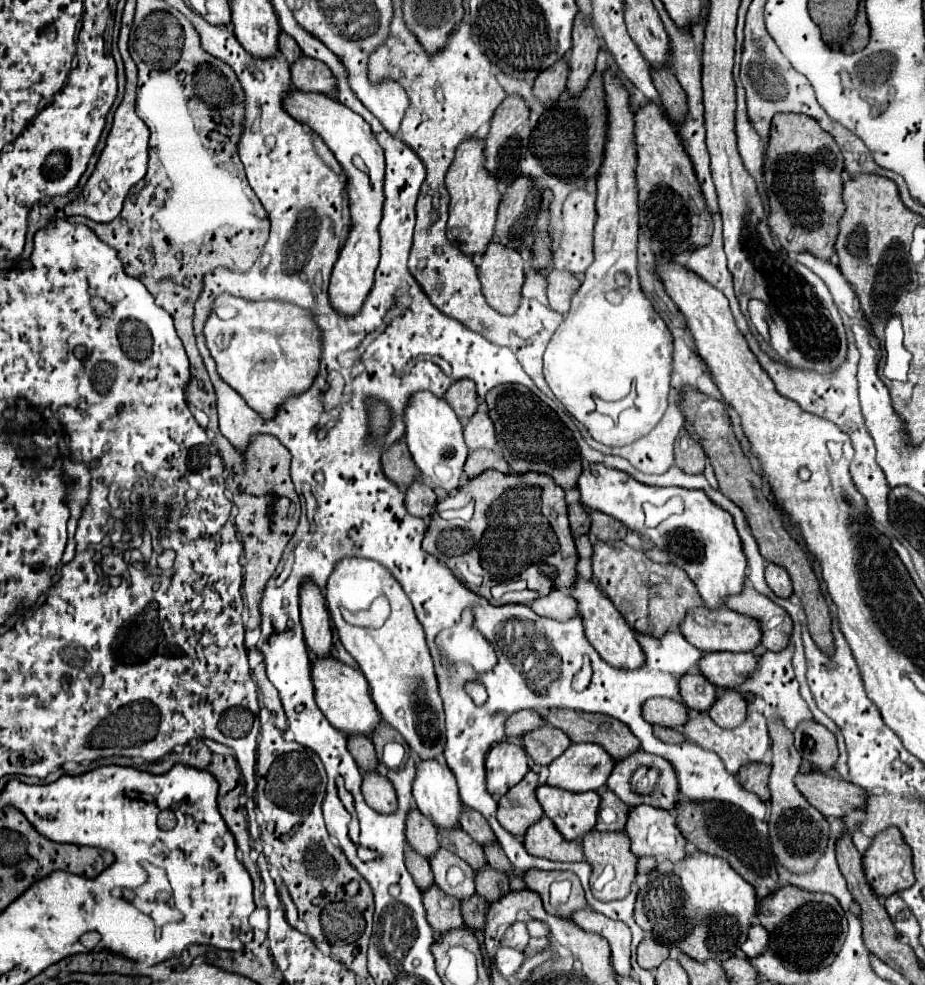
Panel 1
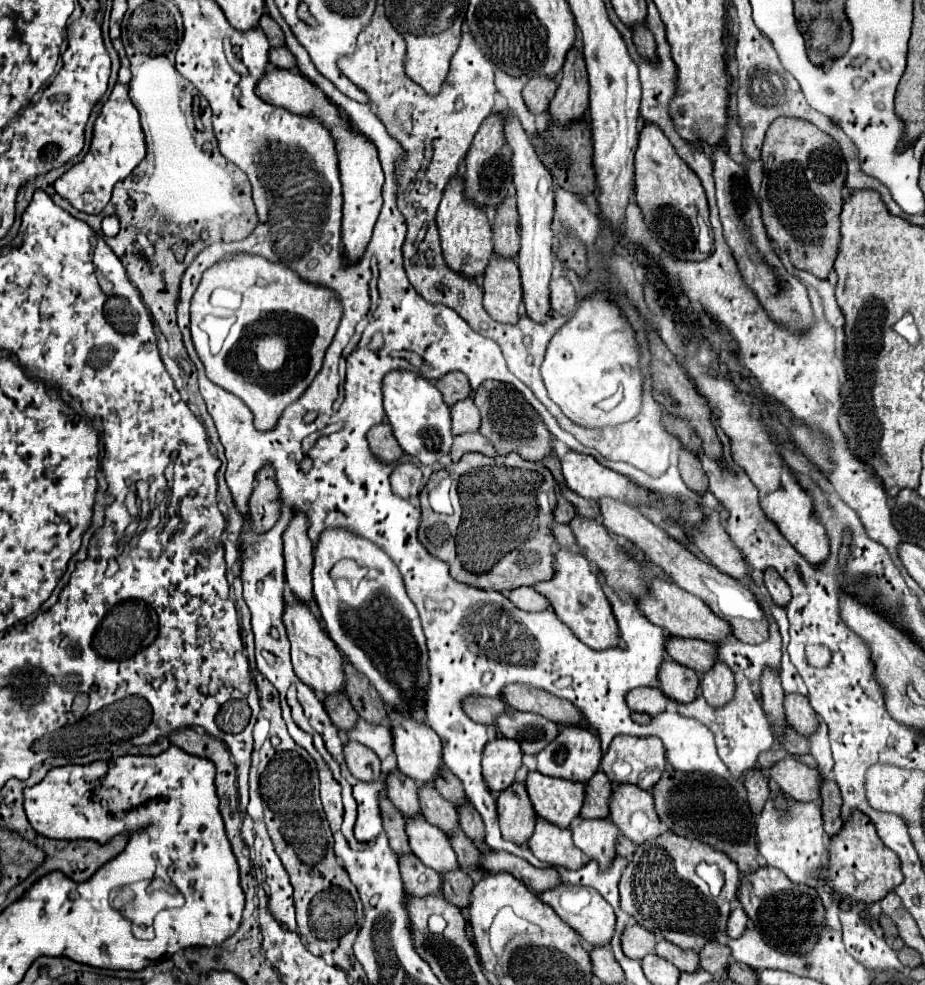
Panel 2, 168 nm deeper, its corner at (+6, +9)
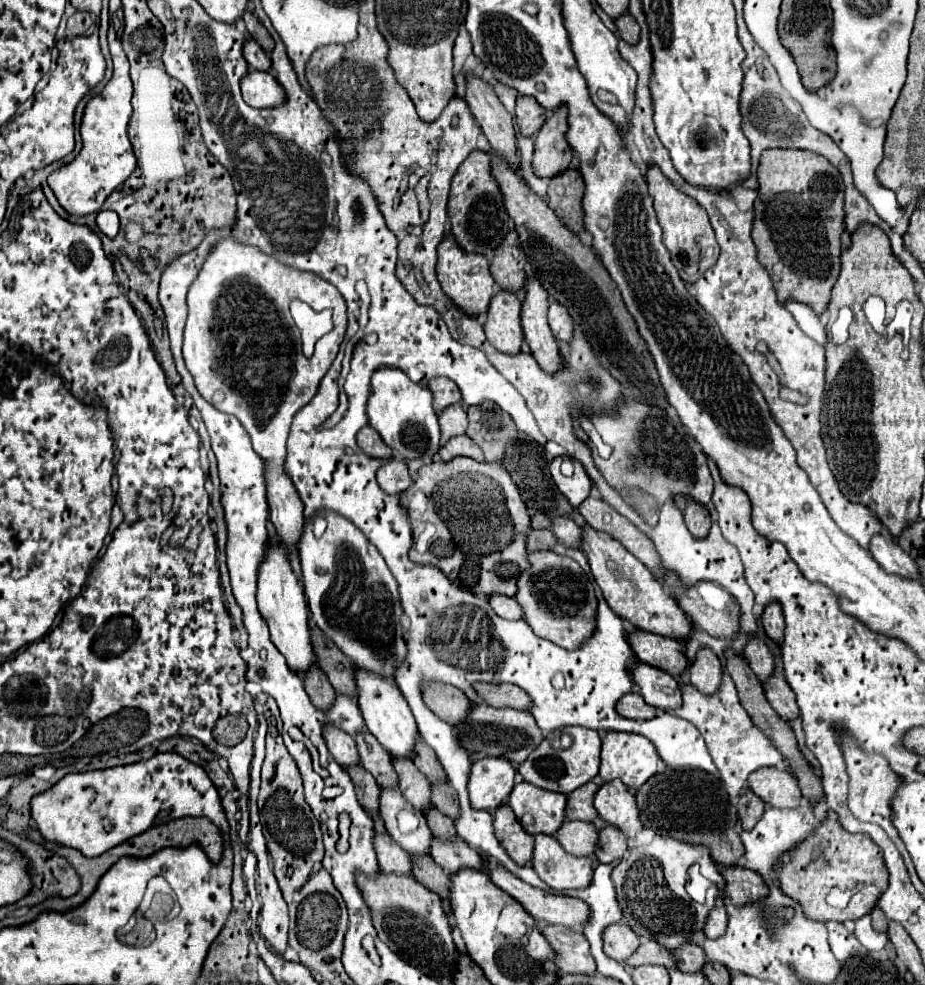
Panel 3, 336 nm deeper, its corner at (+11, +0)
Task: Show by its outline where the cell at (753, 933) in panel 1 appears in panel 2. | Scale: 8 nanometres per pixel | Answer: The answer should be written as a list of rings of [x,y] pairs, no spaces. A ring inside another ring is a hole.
[[[735,900],[735,902],[733,902],[733,908],[731,908],[731,910],[733,910],[733,912],[731,912],[731,916],[729,916],[727,936],[729,936],[729,938],[737,938],[737,936],[741,936],[741,934],[745,932],[749,918],[745,916],[745,910],[741,908],[739,900]]]

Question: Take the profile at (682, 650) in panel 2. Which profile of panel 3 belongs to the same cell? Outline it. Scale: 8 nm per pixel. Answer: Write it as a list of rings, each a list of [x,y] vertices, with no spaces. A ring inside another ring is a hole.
[[[634,629],[632,633],[628,633],[628,643],[632,645],[632,651],[636,651],[636,657],[642,663],[658,667],[670,673],[672,677],[680,677],[680,673],[688,665],[684,655],[684,645],[678,639]]]

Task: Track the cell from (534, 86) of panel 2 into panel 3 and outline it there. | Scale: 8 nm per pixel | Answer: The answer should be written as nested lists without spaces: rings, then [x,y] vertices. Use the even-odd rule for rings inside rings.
[[[520,95],[516,101],[516,125],[524,137],[534,137],[546,121],[546,111],[534,97]]]

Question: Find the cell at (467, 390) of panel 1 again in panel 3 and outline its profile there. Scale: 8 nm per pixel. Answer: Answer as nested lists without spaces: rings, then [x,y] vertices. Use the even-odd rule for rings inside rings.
[[[436,377],[428,383],[428,389],[432,391],[434,395],[434,409],[440,413],[442,409],[454,405],[454,403],[460,403],[462,397],[460,397],[460,389],[454,381],[450,379],[444,379],[444,377]]]

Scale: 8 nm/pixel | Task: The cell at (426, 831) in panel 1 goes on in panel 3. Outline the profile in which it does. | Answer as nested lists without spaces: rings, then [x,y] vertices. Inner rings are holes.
[[[366,729],[356,735],[356,747],[360,753],[360,763],[366,771],[370,771],[380,787],[398,787],[398,775],[392,767],[390,753],[368,733]]]

